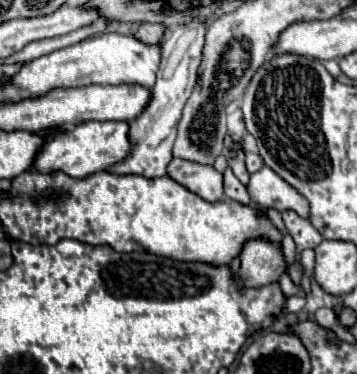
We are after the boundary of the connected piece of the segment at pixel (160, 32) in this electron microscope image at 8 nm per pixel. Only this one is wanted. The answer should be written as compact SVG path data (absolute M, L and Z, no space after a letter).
M142 23L134 33L134 37L138 41L144 41L146 45L162 45L164 33L166 33L166 25L162 23Z

